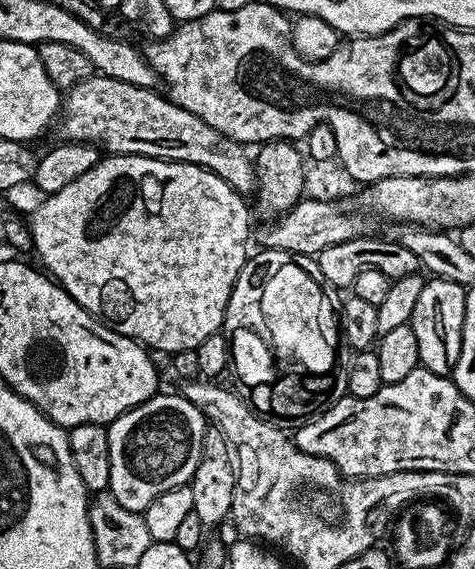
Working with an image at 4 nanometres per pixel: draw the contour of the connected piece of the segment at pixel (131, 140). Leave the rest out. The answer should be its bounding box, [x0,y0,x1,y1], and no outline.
[61,73,256,191]

